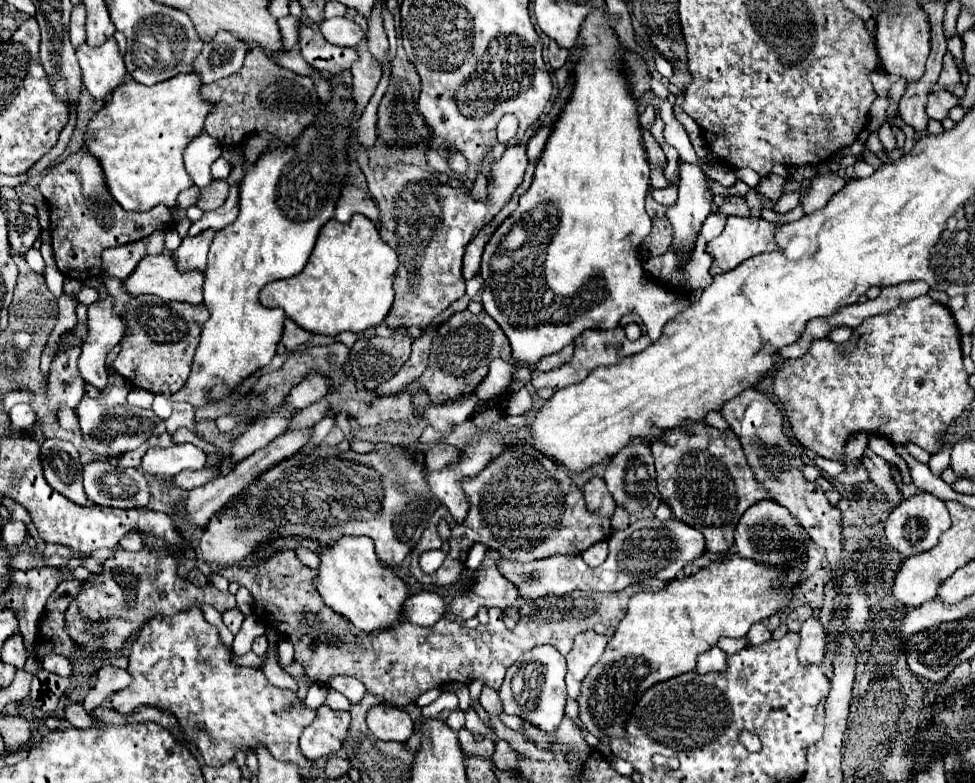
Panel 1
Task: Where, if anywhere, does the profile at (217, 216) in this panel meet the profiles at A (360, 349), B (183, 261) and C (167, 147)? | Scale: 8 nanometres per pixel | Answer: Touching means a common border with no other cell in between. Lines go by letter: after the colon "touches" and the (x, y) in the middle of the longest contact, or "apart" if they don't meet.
A: apart
B: touches (201, 232)
C: apart

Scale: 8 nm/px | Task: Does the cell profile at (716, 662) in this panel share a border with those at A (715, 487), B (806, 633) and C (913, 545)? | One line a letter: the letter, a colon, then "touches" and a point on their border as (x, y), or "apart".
A: apart
B: apart
C: apart

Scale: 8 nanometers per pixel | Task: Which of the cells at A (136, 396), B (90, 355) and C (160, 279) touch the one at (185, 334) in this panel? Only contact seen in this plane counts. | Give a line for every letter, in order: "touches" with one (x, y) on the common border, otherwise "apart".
A: touches (143, 388)
B: touches (115, 311)
C: touches (158, 296)

